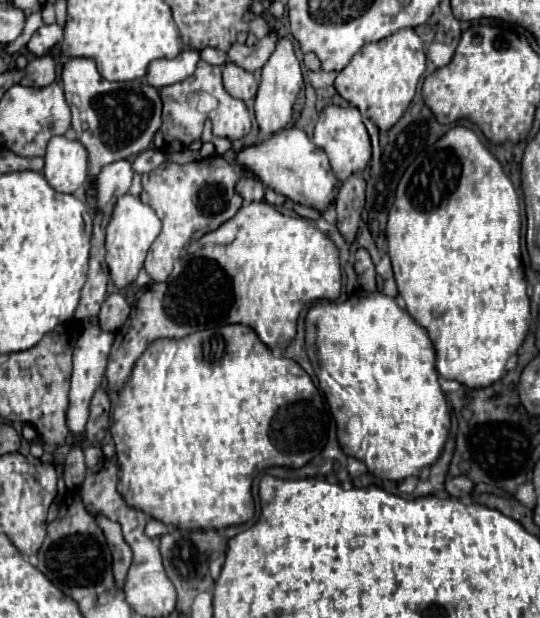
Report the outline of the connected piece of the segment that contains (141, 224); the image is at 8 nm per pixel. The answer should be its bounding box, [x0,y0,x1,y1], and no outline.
[106,195,162,289]

